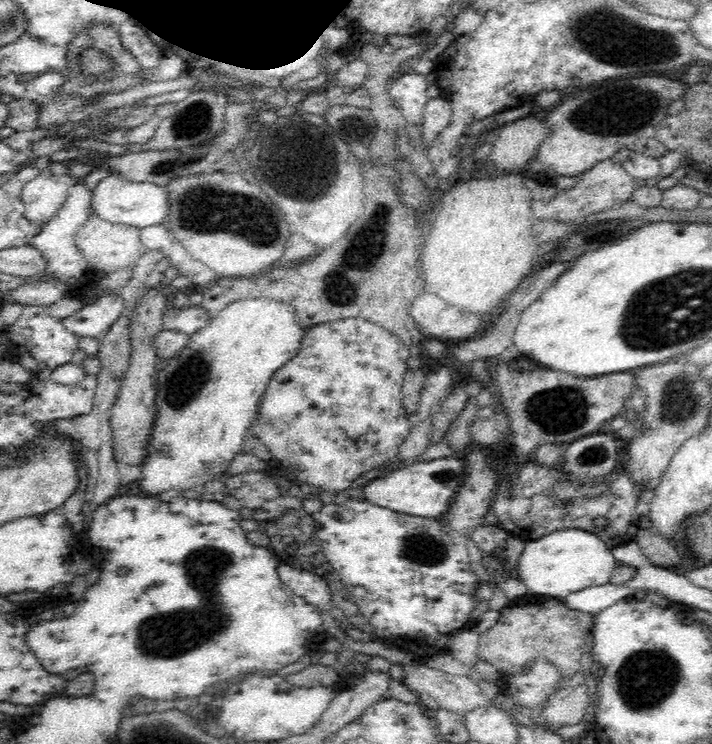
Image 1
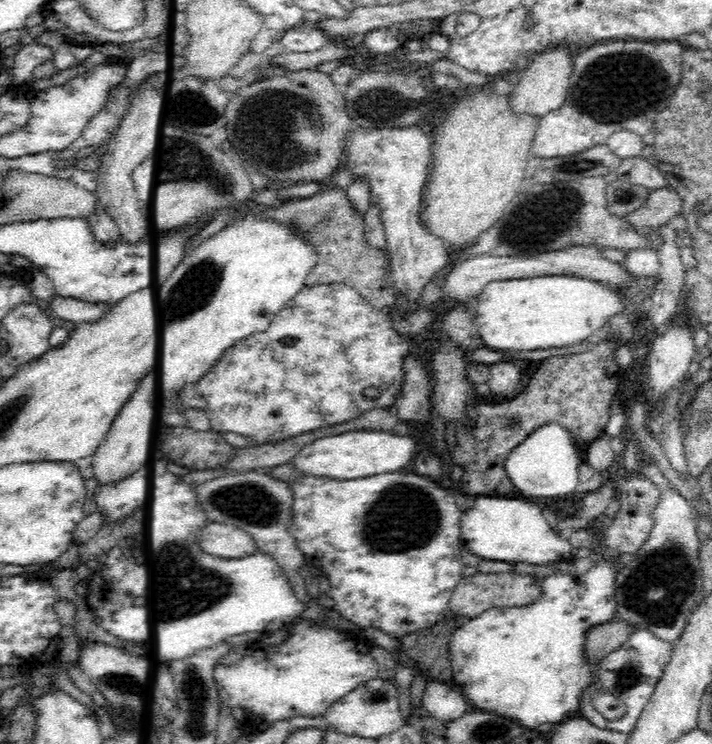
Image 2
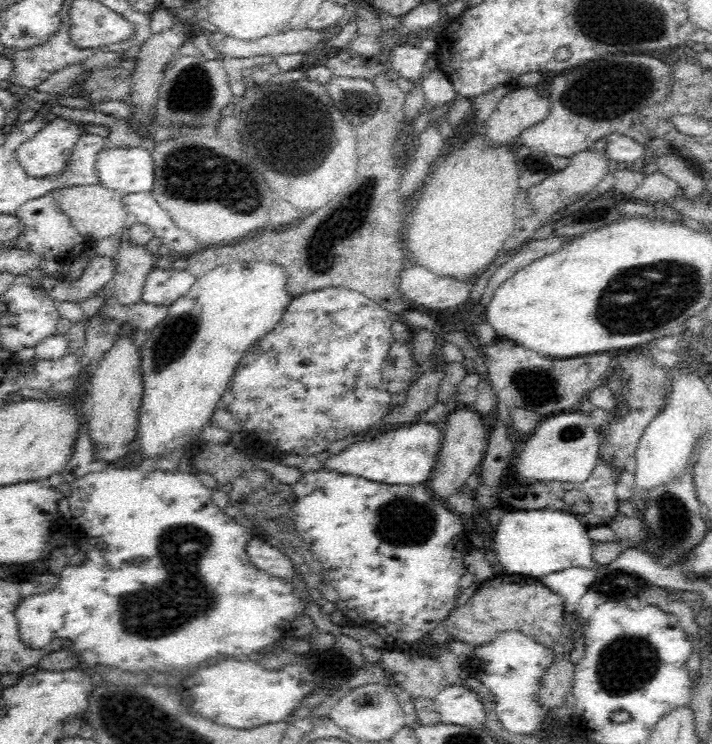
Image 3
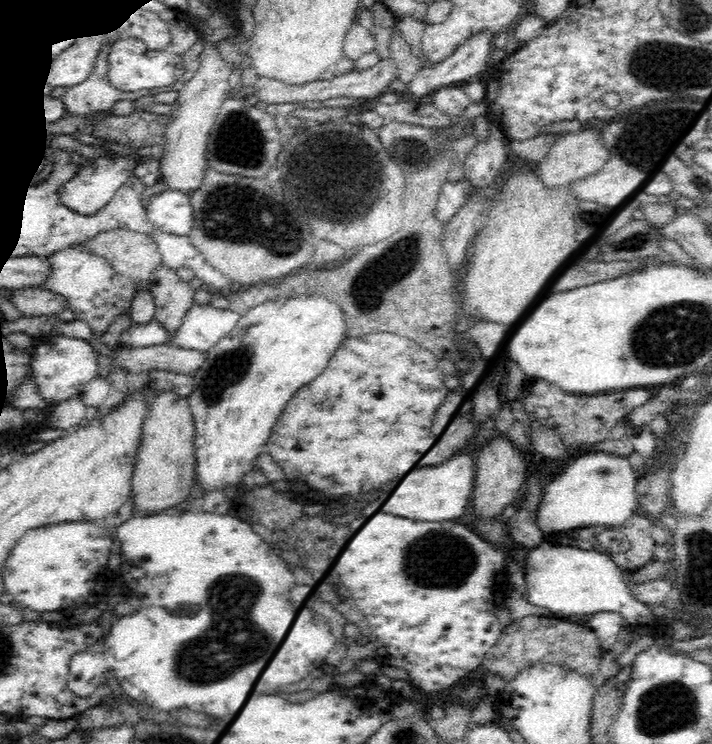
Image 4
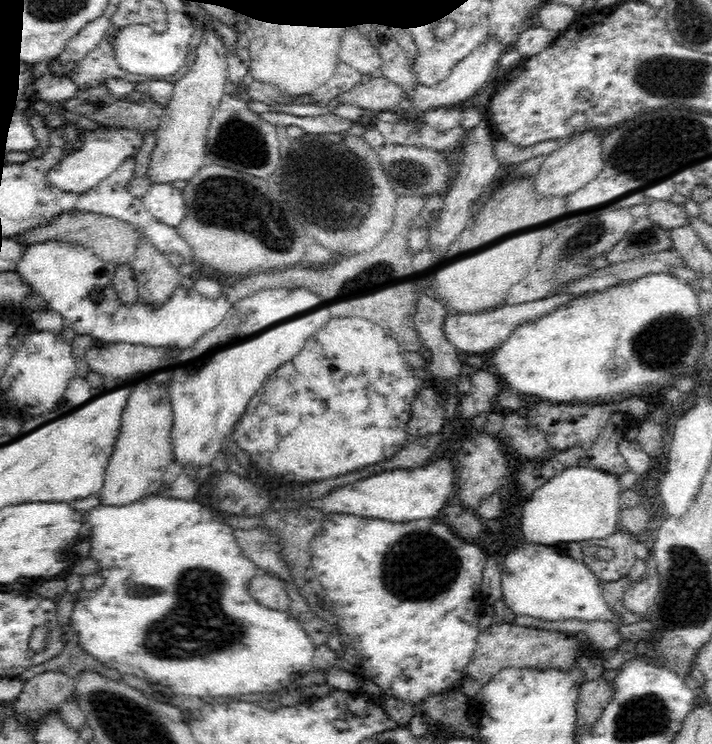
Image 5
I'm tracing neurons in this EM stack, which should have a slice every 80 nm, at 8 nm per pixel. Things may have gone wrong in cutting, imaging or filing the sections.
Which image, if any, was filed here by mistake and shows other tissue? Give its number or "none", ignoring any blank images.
none

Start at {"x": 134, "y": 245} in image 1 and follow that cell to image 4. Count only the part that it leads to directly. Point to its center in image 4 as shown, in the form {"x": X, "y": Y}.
{"x": 135, "y": 255}

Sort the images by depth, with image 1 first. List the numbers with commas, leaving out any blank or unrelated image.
1, 3, 4, 5, 2

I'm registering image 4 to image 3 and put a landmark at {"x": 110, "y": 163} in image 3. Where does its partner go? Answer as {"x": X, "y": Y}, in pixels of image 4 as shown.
{"x": 154, "y": 207}

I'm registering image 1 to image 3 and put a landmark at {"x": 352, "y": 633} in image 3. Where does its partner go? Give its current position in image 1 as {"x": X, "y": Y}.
{"x": 377, "y": 648}

